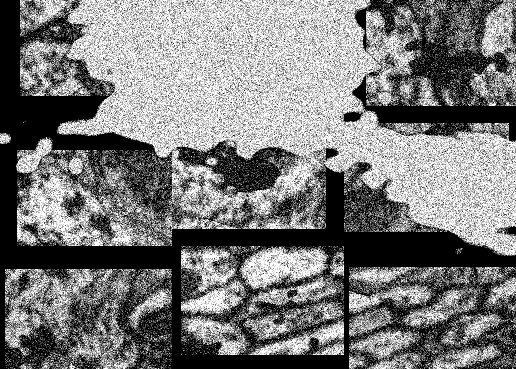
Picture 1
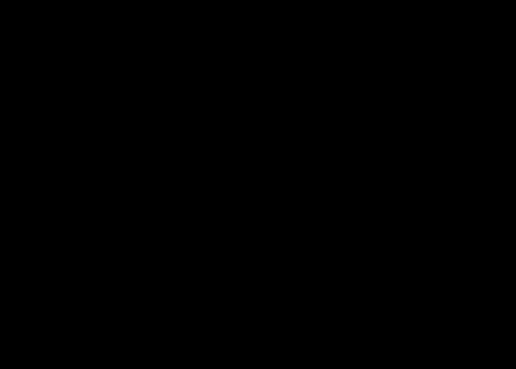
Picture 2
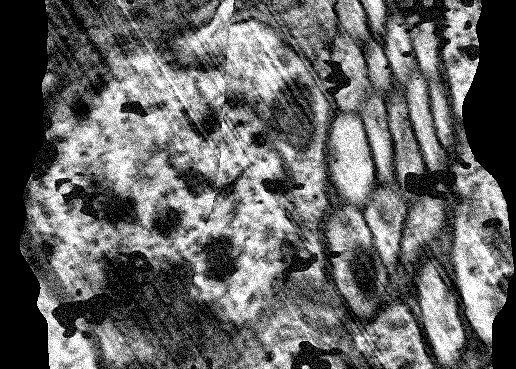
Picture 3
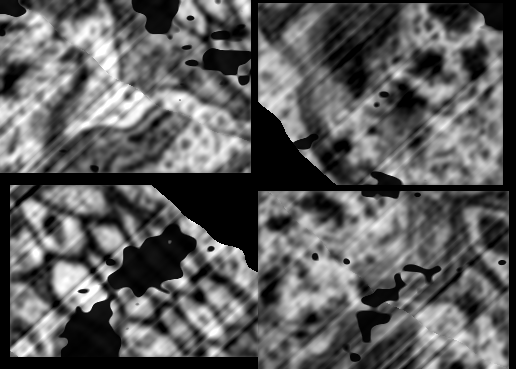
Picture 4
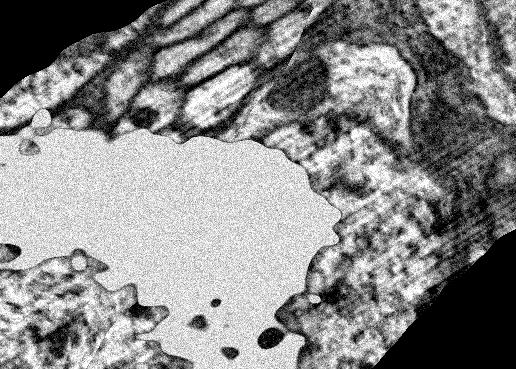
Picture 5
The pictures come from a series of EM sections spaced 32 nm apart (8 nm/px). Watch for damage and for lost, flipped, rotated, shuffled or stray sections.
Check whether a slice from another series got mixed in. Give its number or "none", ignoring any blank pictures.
none

